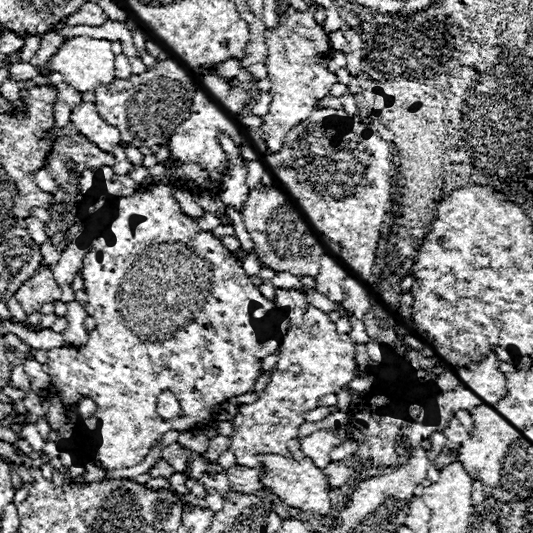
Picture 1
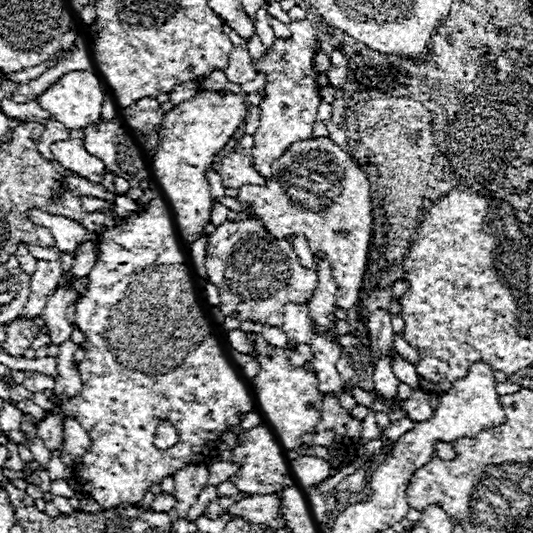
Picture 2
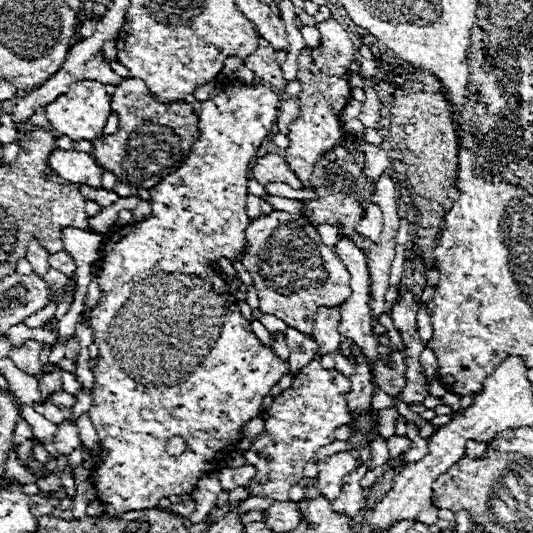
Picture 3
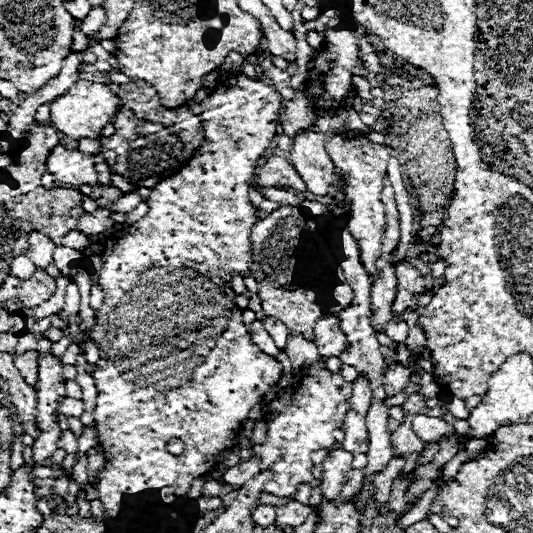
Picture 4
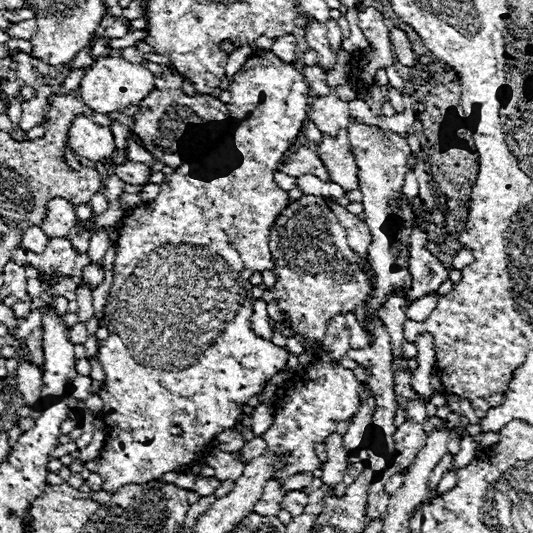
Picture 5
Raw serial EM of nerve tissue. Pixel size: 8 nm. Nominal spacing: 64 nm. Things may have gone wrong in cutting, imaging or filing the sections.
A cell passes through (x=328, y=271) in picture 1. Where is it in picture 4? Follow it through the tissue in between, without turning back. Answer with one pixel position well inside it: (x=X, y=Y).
(x=330, y=342)

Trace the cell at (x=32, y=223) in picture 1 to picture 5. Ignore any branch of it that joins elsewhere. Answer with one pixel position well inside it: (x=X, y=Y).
(x=60, y=217)

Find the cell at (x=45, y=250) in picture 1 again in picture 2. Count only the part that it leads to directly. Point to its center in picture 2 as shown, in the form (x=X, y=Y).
(x=44, y=281)

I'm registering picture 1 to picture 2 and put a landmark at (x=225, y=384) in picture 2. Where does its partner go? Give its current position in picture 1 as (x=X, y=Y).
(x=223, y=359)

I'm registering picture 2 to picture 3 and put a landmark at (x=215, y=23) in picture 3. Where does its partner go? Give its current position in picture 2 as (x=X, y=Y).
(x=191, y=22)

